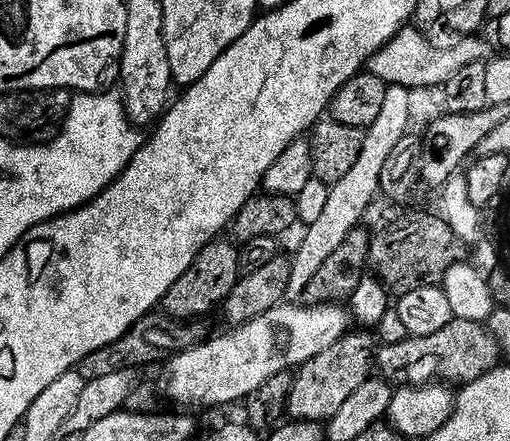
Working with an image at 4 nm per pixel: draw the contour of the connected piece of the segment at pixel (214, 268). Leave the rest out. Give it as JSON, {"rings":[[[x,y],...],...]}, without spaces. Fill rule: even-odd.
{"rings":[[[216,238],[205,246],[205,250],[201,250],[201,254],[197,254],[194,268],[185,270],[185,274],[177,278],[169,294],[165,294],[162,311],[176,322],[198,321],[203,318],[199,316],[207,316],[214,308],[216,311],[223,305],[240,279],[239,248],[230,239]]]}

